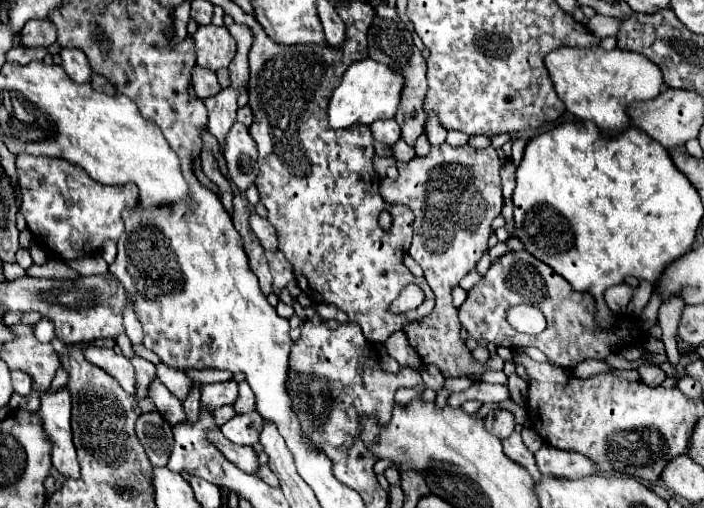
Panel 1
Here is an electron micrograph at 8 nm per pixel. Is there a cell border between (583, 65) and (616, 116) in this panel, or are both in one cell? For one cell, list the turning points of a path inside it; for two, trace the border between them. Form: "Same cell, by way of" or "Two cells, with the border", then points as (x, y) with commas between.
Same cell, by way of (614, 117)

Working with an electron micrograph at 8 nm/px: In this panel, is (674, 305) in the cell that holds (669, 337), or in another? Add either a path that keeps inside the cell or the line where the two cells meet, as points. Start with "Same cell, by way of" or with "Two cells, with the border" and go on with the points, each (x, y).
Same cell, by way of (671, 321)

